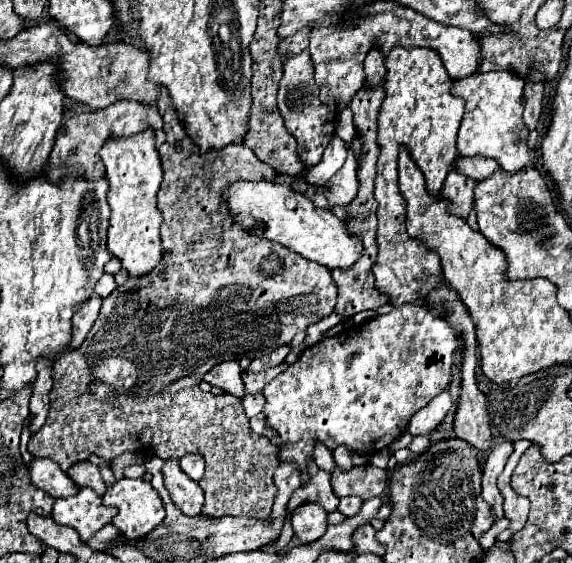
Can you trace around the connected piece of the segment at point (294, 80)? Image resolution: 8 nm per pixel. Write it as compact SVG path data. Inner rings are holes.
M303 50L301 54L295 54L295 56L287 56L283 60L283 78L279 82L279 96L277 96L279 112L285 120L287 130L297 140L299 156L301 156L305 168L311 168L321 160L325 146L329 144L329 140L335 134L333 132L335 124L329 120L329 114L327 114L329 110L319 100L319 88L315 84L313 72L315 70L313 70L313 62L311 62L311 54L307 50Z

